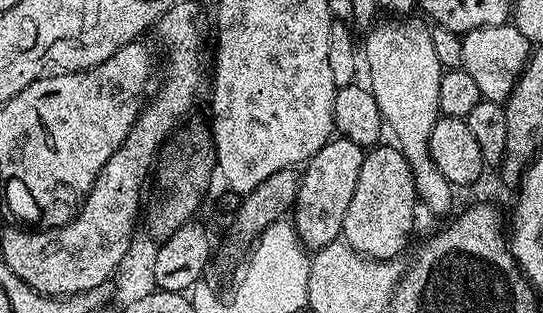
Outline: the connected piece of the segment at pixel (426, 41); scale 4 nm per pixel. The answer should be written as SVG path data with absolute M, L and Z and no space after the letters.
M395 18L392 24L376 23L374 27L366 33L367 41L362 41L361 52L365 57L365 72L371 75L369 87L373 98L377 98L377 106L381 106L383 123L395 135L394 143L397 145L403 157L409 162L409 170L413 172L415 179L415 195L431 212L443 216L451 208L451 192L453 186L437 170L437 166L431 161L429 154L429 134L433 134L433 126L440 118L439 109L439 91L441 90L441 80L444 76L445 69L442 62L437 58L433 50L433 38L431 37L431 28L423 24L406 24L406 19Z

